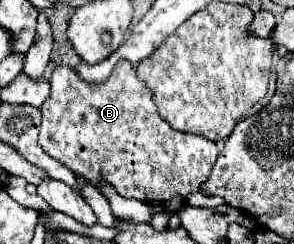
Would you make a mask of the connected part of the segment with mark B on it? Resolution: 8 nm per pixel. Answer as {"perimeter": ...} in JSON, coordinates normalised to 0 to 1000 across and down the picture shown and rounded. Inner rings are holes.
{"perimeter":[[[405,246],[384,279],[378,311],[344,336],[289,336],[262,287],[235,262],[201,262],[173,311],[173,393],[139,426],[139,541],[133,598],[146,615],[180,615],[180,648],[241,689],[255,713],[296,730],[323,754],[337,730],[364,738],[398,770],[398,787],[425,811],[466,811],[486,828],[568,828],[588,803],[629,811],[643,787],[677,779],[745,631],[738,590],[663,549],[622,549],[588,533],[534,459],[514,377],[466,320],[446,254]]]}

